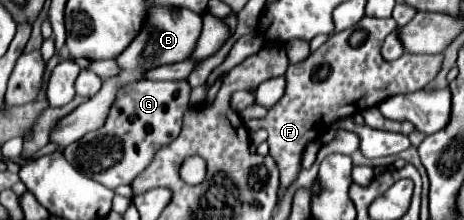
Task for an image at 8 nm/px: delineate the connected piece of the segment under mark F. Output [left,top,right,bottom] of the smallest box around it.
[255,17,441,195]

